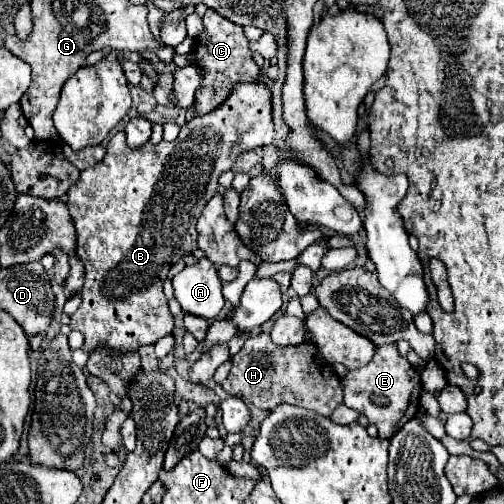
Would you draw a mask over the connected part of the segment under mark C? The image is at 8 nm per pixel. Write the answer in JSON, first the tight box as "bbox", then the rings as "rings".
{"bbox":[191,9,259,115],"rings":[[[207,9],[207,13],[203,15],[203,25],[205,29],[195,39],[191,61],[191,65],[195,65],[203,75],[203,81],[195,91],[193,101],[197,115],[207,115],[207,111],[221,107],[221,103],[225,103],[225,99],[229,97],[229,91],[233,91],[233,85],[241,81],[251,83],[259,79],[259,67],[249,55],[249,41],[243,35],[243,27],[227,21],[225,17],[221,17],[211,9]]]}

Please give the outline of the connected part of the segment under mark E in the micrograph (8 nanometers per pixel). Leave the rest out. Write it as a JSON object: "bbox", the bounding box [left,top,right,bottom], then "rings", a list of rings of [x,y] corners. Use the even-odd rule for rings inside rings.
{"bbox":[343,345,421,439],"rings":[[[381,345],[375,349],[373,359],[355,371],[349,371],[343,383],[345,405],[365,415],[369,423],[377,425],[379,437],[391,439],[395,431],[399,431],[409,419],[413,419],[419,411],[419,395],[421,395],[421,377],[419,371],[413,369],[405,357],[399,355],[395,345]]]}

